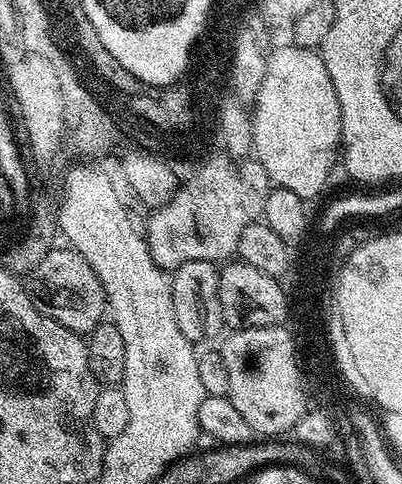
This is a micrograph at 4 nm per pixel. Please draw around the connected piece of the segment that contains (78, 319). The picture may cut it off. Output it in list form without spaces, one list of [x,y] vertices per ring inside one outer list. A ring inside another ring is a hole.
[[[52,248],[36,266],[30,267],[28,278],[25,278],[27,294],[33,300],[33,308],[44,317],[57,320],[74,334],[90,335],[99,323],[104,321],[107,310],[107,297],[103,291],[101,280],[93,268],[70,248]]]

